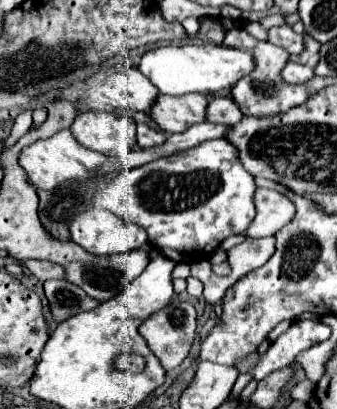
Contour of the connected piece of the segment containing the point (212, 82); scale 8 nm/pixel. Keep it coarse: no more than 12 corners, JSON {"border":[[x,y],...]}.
{"border":[[218,44],[160,46],[138,70],[162,92],[218,92],[254,70]]}

